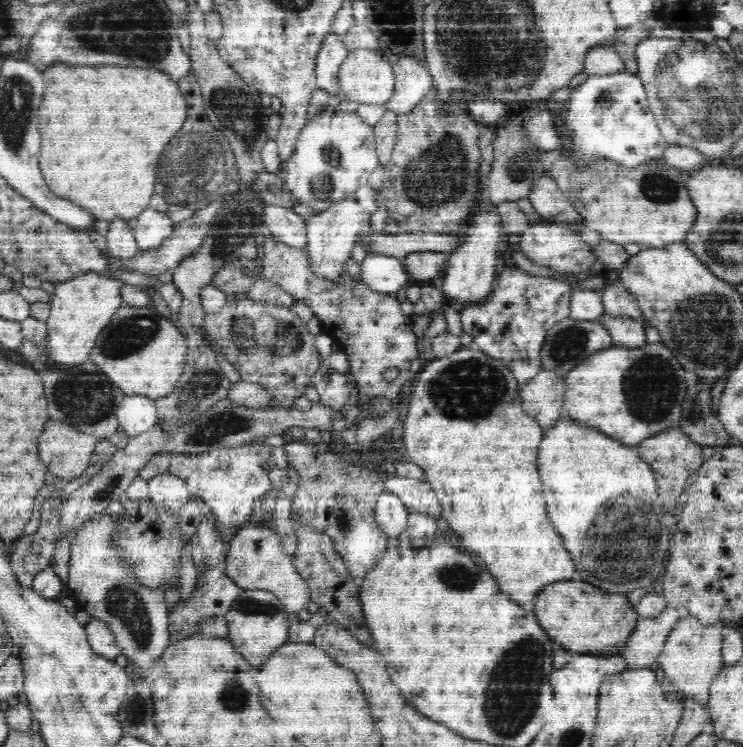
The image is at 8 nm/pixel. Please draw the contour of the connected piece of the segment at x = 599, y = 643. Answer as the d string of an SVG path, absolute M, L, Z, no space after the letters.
M560 580L544 586L534 604L540 626L562 649L574 655L622 655L640 617L626 595L607 593L590 583L574 580Z

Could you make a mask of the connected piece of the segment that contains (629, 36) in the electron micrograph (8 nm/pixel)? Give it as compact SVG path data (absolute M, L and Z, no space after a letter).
M648 16L642 22L630 24L626 28L620 28L616 31L613 47L618 51L620 59L624 62L624 71L637 74L638 65L636 62L636 45L645 38L650 37L649 26L655 26L659 21L654 16Z

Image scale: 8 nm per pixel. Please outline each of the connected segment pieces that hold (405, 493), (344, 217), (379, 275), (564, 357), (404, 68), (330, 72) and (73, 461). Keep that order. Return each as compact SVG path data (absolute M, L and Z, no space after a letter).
M392 474L384 478L383 488L386 492L396 493L409 512L426 513L434 518L440 518L442 506L428 482Z
M367 183L360 186L354 194L348 198L333 204L330 208L322 211L318 216L308 219L307 249L309 265L316 275L330 280L336 280L339 274L346 270L346 261L351 257L350 252L357 244L358 234L369 226L370 215L376 212L376 194L378 190L372 189Z
M370 253L361 263L361 282L374 293L396 293L410 278L399 257Z
M568 317L552 326L546 333L544 346L540 350L541 368L565 377L572 368L578 366L589 356L613 346L612 337L608 330L602 326L599 318L576 320Z
M400 58L392 68L396 88L384 107L398 115L408 114L425 95L434 89L433 76L427 67L422 67L414 58Z
M334 31L324 38L324 44L316 56L315 84L320 90L332 96L340 96L338 85L339 68L348 56L349 50L344 46L342 38Z
M50 420L40 434L40 458L48 467L48 475L64 482L78 478L90 464L91 454L100 439L84 434L58 420Z

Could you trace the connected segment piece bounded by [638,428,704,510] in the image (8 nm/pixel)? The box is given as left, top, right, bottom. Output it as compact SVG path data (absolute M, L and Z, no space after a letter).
M670 428L642 440L638 443L638 450L642 460L646 460L655 473L658 494L666 510L672 510L674 504L680 505L688 476L695 476L704 461L702 446L690 440L680 428Z

